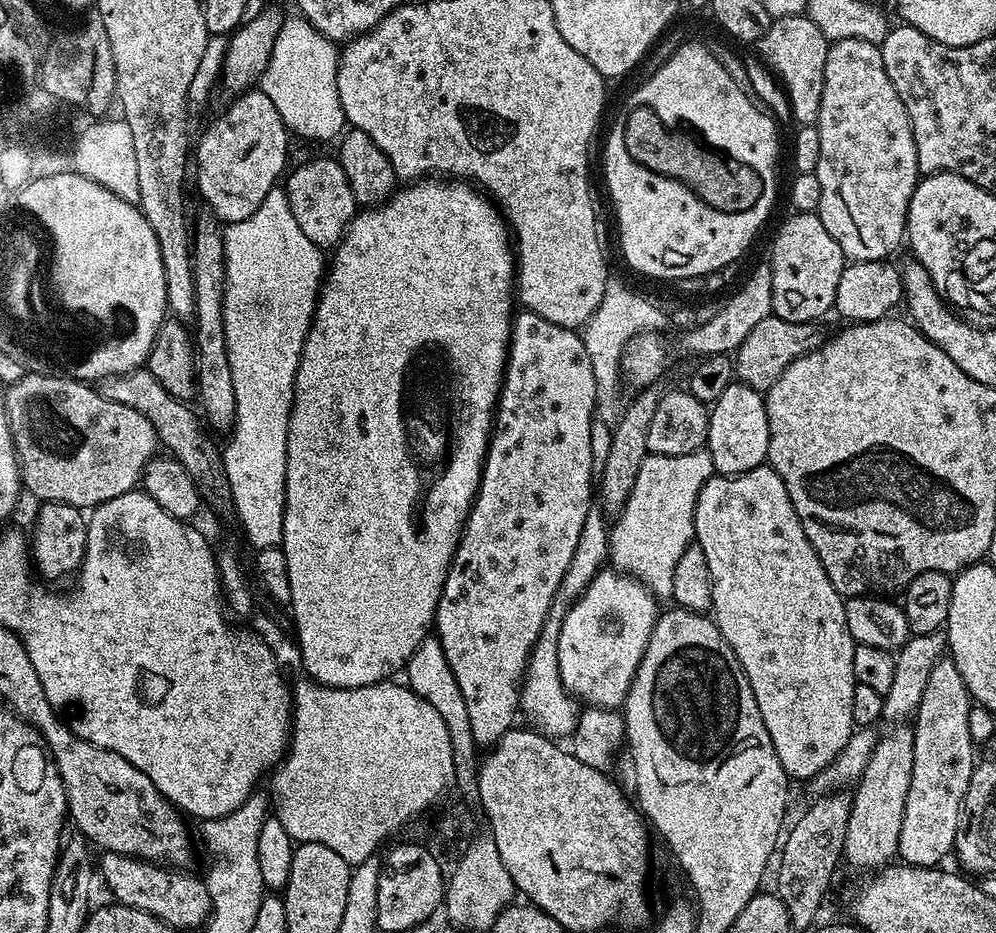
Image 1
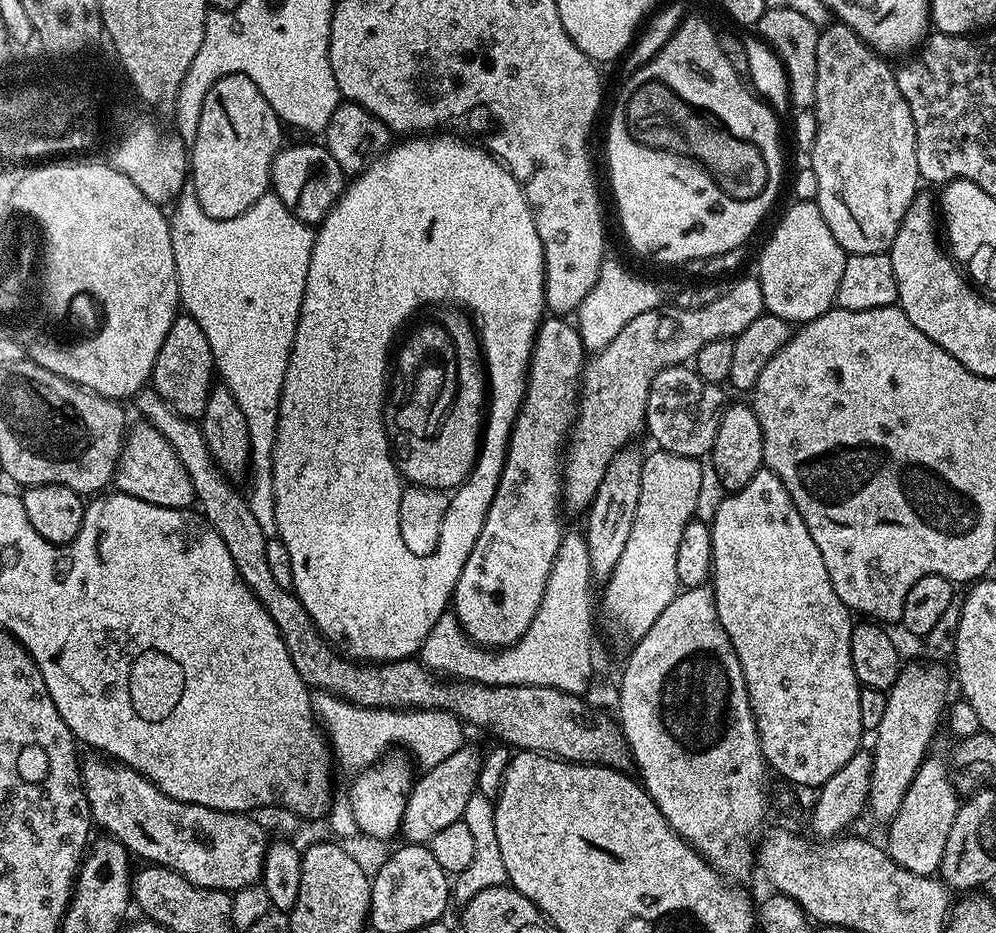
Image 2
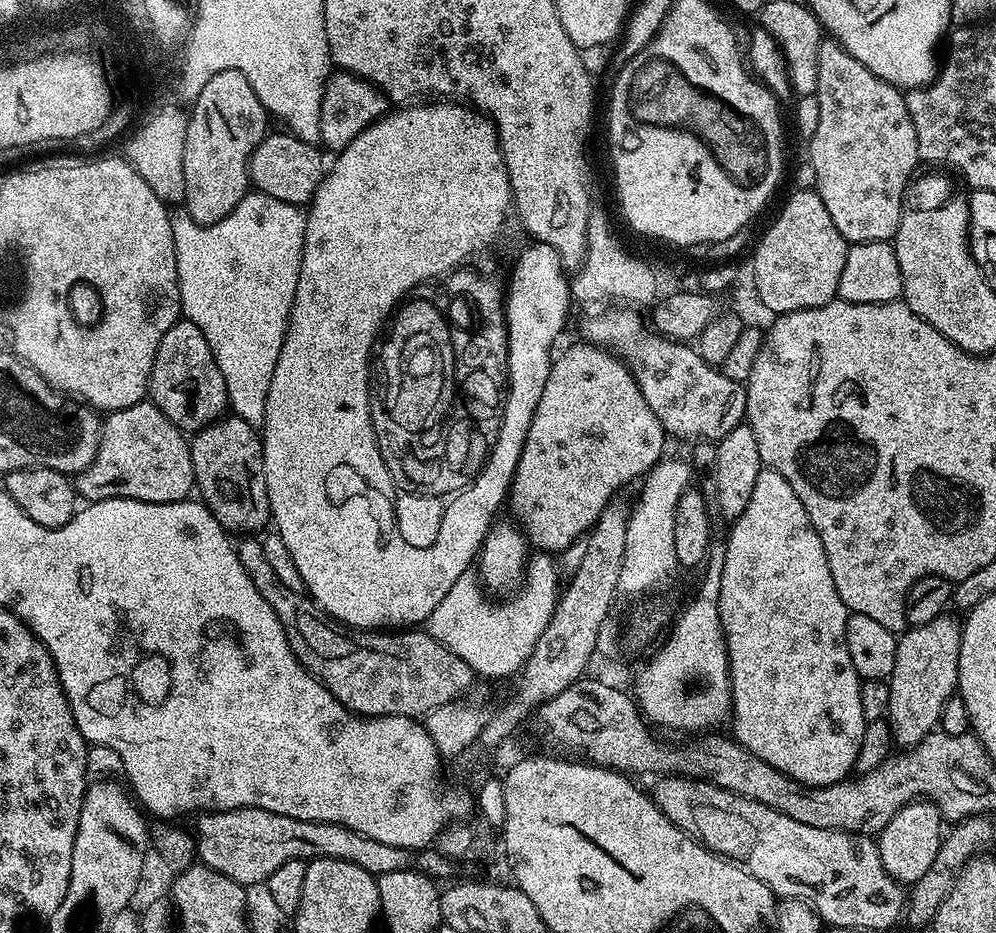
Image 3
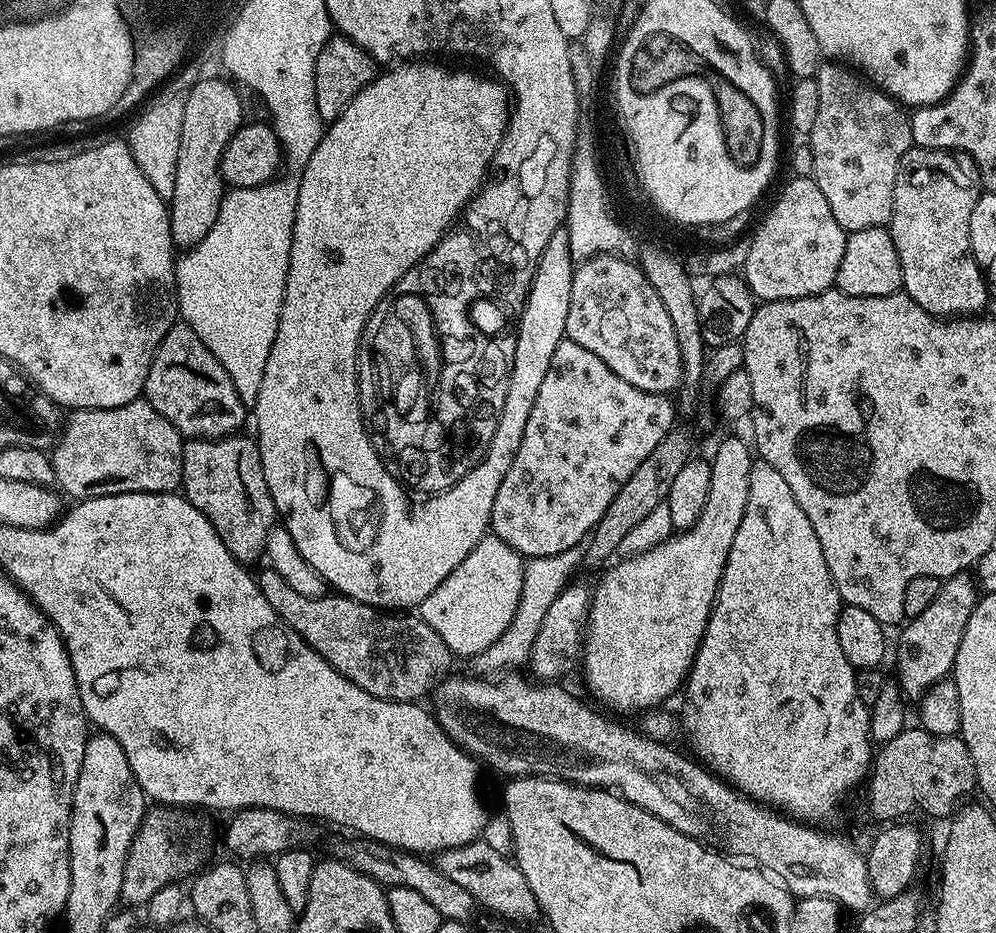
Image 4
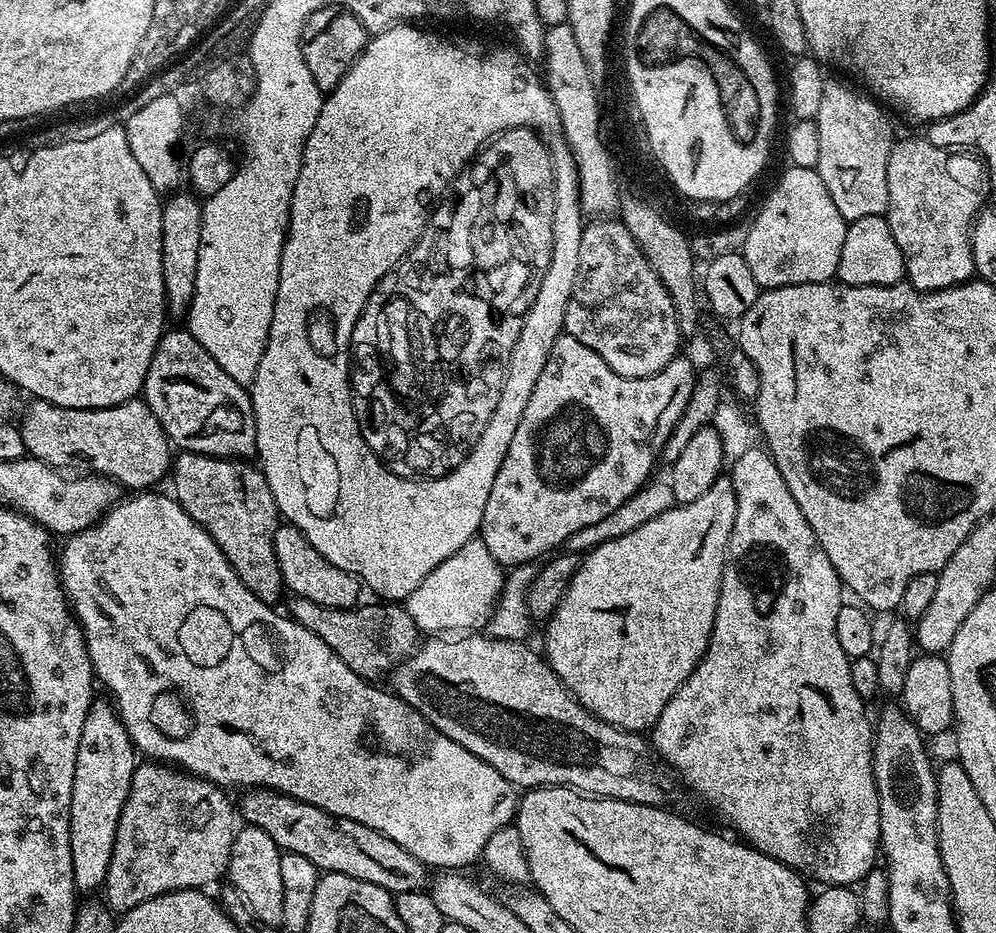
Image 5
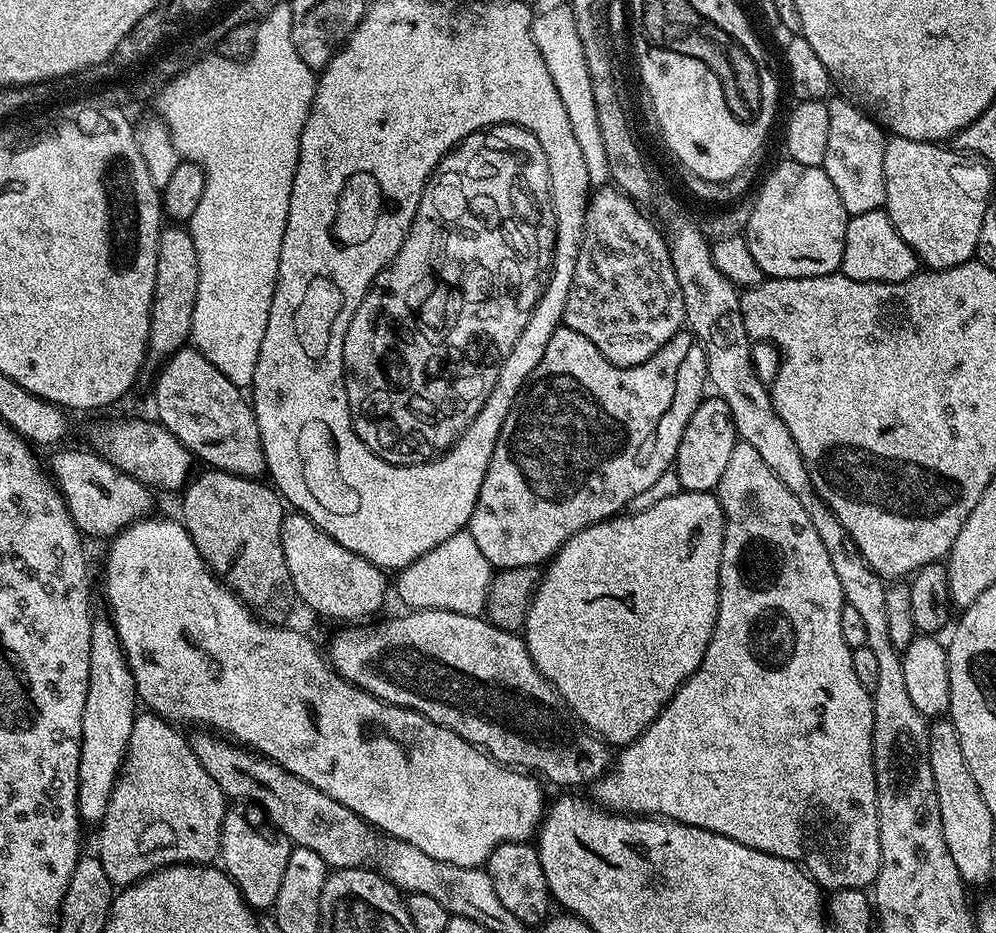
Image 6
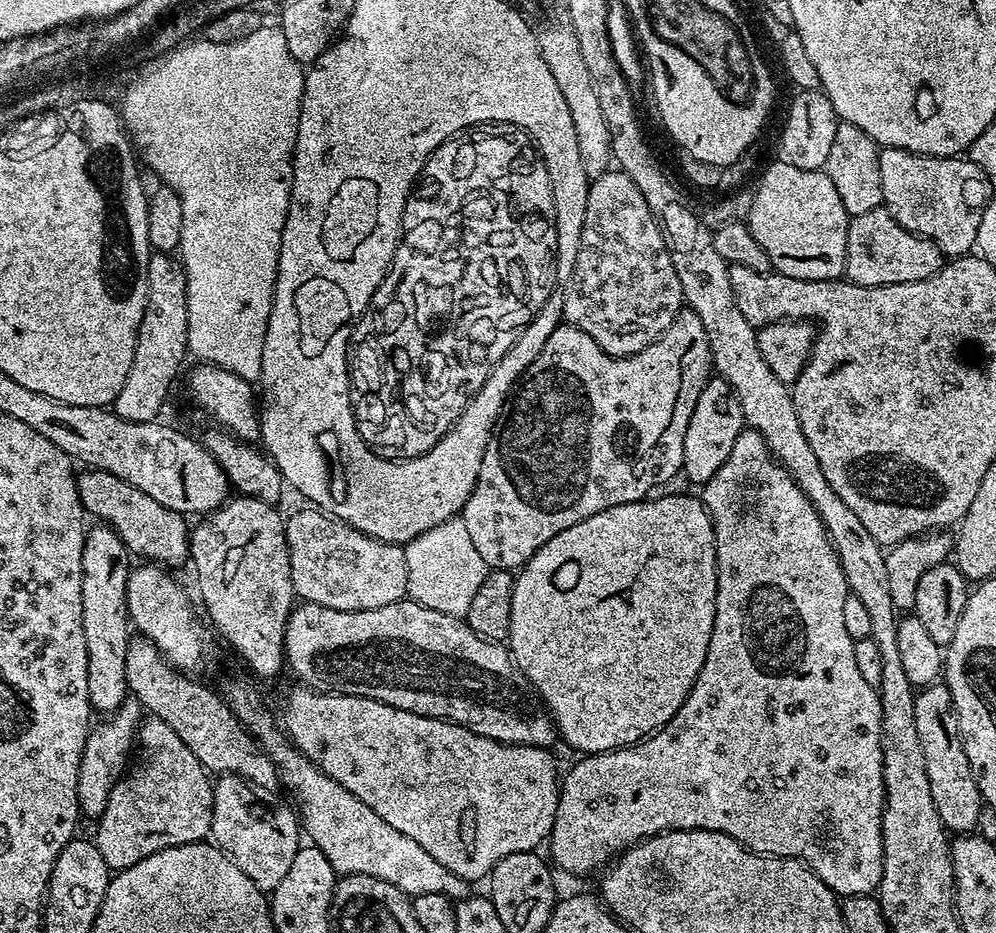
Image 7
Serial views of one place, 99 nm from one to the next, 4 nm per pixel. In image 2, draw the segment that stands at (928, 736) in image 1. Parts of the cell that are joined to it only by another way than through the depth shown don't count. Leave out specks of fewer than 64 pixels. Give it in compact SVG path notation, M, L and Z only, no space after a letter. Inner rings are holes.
M935 754L929 755L918 774L914 774L914 782L910 782L902 798L902 806L898 806L896 815L887 825L888 856L894 858L898 866L910 870L910 874L936 876L940 871L942 850L946 850L946 838L950 838L950 826L954 826L956 811L960 806L949 765L945 761L943 764Z

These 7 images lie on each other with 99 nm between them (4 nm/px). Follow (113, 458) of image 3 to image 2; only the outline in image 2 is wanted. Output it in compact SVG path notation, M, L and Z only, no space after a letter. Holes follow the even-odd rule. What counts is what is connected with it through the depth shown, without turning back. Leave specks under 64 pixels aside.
M146 422L139 423L133 423L124 437L124 448L116 464L115 491L142 498L142 502L150 502L154 506L191 509L196 495L182 458L178 458L174 446L170 446L170 442L166 442L158 430Z

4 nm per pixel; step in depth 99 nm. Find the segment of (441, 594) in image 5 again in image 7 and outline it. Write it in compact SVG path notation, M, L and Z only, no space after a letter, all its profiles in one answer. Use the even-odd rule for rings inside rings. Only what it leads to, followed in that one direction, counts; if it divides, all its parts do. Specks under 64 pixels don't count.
M464 519L446 520L418 534L403 545L403 550L408 571L407 599L442 614L467 617L470 602L474 602L474 594L478 594L478 586L482 586L490 569L486 562L482 562L482 554L478 554L478 549L474 547Z

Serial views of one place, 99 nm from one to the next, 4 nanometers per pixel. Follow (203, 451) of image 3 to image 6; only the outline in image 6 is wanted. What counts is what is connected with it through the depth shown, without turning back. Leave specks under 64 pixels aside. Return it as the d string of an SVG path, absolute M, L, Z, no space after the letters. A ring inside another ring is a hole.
M204 470L198 476L189 479L183 489L184 501L181 502L178 513L194 546L198 546L198 554L259 620L266 624L283 625L287 621L284 619L291 614L292 607L297 607L298 597L290 578L290 566L286 566L286 554L282 554L282 522L286 508L281 497L275 487L267 483L264 485L265 481L260 478L235 476L215 470Z

